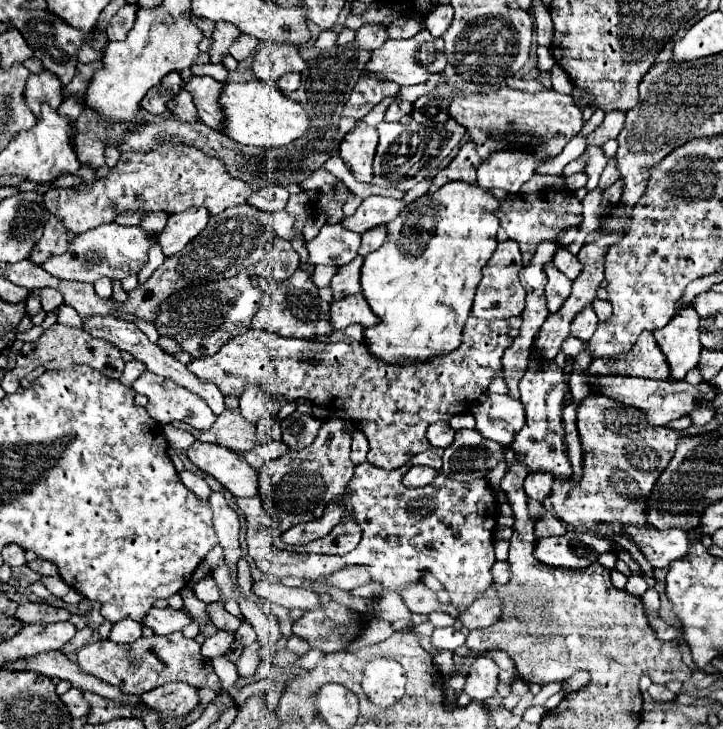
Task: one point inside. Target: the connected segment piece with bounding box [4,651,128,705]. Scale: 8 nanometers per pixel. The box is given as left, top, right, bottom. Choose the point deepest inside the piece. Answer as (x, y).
(55, 664)

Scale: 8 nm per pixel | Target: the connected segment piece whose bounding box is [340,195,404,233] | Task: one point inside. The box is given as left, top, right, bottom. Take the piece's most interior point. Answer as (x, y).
(373, 211)

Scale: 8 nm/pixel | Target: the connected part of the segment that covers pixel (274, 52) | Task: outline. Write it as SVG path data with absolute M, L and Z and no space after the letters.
M264 45L252 61L252 73L260 79L276 87L278 79L290 71L302 73L306 61L298 55L298 47L294 45Z

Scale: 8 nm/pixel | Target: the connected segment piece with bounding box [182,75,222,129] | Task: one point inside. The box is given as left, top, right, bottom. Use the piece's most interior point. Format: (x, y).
(204, 90)

